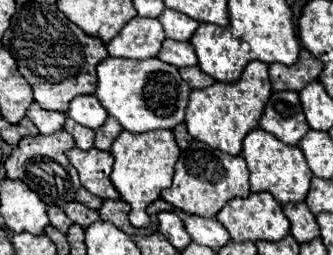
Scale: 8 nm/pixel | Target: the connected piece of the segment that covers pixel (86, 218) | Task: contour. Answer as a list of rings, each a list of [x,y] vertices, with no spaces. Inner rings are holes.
[[[69,202],[69,204],[65,204],[63,210],[65,210],[65,214],[67,214],[75,224],[79,224],[81,228],[87,228],[89,224],[101,220],[101,216],[99,216],[97,210],[91,210],[91,208],[87,208],[87,206],[79,204],[79,202]]]

